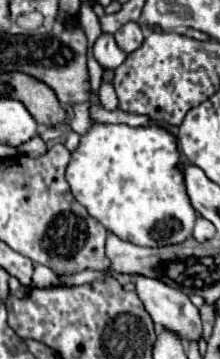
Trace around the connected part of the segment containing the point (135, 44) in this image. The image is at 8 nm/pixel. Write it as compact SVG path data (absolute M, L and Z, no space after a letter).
M127 22L125 26L121 26L117 32L115 32L115 42L117 42L117 46L123 50L123 52L127 52L127 54L131 54L131 52L135 52L141 44L143 44L143 32L141 32L141 26L137 24L137 22Z

